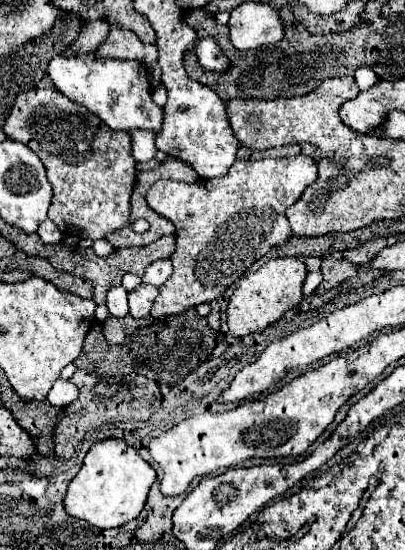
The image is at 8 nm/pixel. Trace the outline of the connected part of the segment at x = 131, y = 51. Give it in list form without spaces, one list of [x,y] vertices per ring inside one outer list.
[[[111,24],[109,26],[109,34],[107,38],[99,44],[99,48],[95,50],[97,58],[119,58],[119,60],[139,60],[143,64],[151,64],[157,62],[159,50],[155,44],[145,44],[139,42],[139,38],[135,38],[131,34],[131,30]]]

